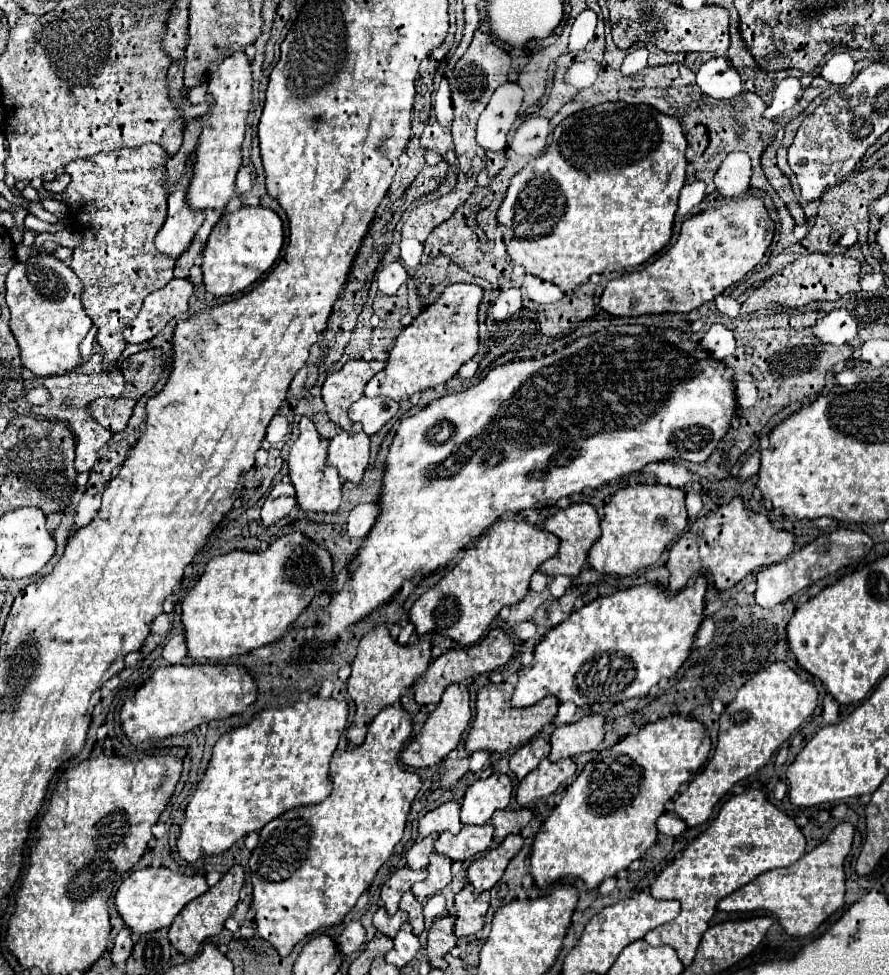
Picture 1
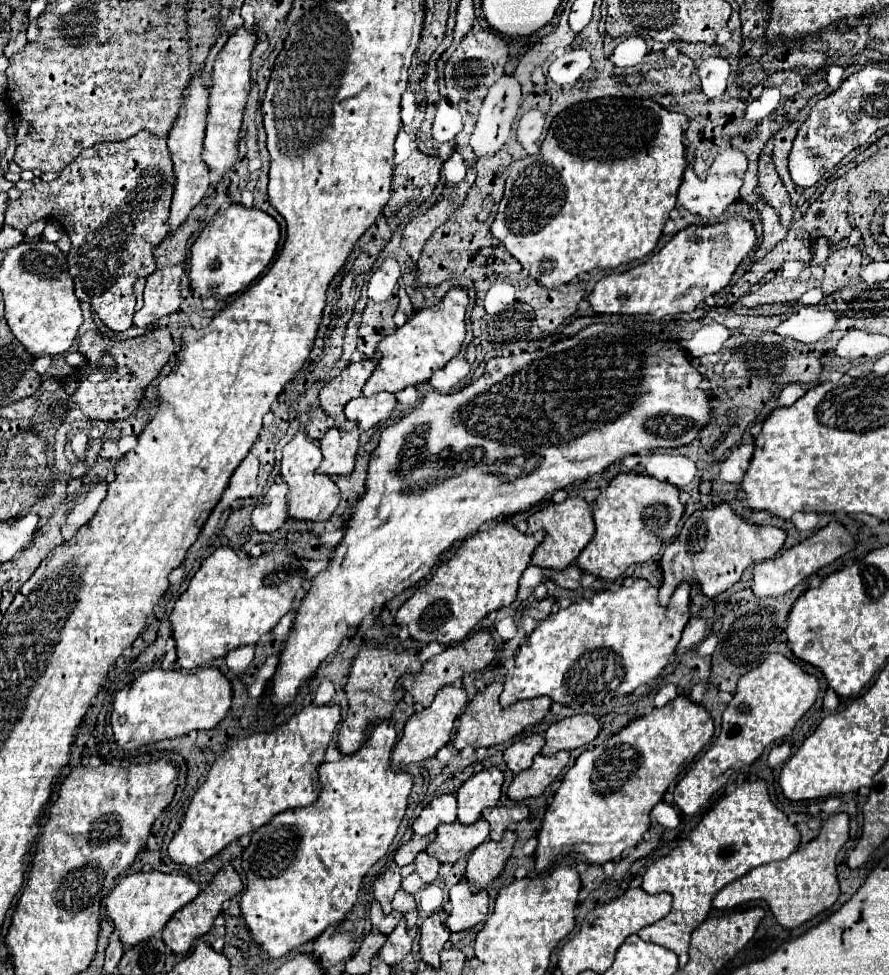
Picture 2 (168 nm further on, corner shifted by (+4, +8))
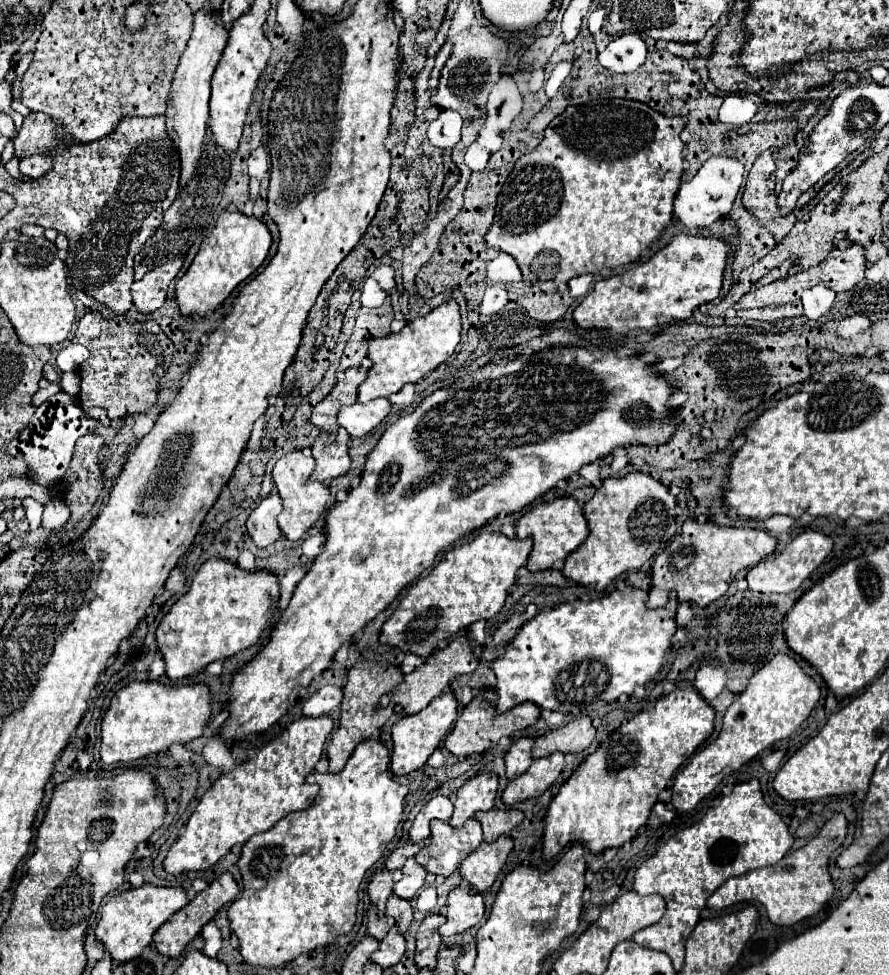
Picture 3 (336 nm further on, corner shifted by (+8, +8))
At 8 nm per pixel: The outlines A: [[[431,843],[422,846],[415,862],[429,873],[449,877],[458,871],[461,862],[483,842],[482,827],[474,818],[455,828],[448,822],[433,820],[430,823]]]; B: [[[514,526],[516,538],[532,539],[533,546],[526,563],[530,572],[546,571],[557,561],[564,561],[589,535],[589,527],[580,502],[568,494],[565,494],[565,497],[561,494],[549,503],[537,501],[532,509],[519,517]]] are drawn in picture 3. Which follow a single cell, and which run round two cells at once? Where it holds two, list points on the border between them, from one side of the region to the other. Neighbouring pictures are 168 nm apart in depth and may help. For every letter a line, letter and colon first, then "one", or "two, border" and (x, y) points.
A: one
B: one

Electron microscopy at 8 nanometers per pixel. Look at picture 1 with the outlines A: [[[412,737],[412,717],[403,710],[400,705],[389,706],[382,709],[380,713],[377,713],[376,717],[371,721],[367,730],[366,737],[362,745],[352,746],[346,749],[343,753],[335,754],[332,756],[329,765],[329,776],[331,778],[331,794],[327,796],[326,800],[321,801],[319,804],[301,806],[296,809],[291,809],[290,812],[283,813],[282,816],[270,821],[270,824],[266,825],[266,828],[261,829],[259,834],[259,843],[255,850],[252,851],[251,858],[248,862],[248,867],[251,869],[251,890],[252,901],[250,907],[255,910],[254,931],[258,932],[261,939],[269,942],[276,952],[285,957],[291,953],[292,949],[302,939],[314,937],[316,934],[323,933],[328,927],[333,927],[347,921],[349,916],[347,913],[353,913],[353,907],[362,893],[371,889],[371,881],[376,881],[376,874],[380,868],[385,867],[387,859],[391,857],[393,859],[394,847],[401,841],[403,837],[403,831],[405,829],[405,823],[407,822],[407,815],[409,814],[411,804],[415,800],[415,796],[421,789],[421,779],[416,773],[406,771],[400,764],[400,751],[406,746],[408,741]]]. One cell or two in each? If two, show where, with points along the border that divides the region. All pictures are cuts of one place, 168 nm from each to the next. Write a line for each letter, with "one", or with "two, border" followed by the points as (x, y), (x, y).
A: one

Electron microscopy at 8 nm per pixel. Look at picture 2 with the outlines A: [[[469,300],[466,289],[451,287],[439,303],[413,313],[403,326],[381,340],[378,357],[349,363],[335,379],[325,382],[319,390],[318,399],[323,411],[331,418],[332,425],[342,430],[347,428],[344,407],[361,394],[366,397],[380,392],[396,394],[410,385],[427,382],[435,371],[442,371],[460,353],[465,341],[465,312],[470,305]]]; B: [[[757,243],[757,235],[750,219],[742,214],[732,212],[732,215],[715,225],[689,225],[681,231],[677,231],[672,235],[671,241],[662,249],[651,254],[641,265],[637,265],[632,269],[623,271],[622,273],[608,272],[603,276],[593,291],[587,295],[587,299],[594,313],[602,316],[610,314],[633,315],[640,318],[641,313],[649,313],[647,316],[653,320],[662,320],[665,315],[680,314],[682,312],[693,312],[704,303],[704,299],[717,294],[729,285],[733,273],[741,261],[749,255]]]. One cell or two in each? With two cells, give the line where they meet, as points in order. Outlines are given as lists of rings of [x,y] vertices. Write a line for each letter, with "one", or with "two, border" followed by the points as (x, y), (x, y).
A: two, border (378, 357), (376, 365), (361, 389), (362, 393)
B: one

